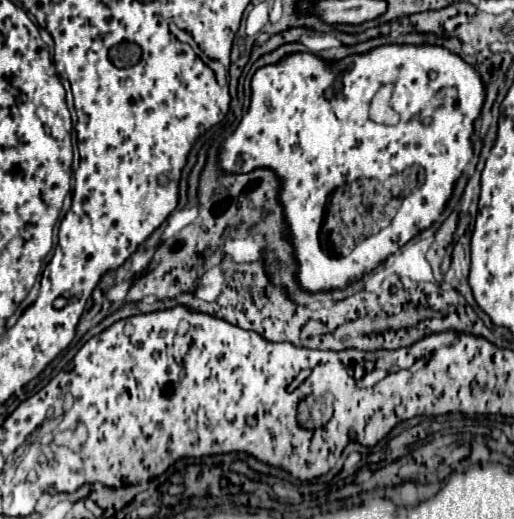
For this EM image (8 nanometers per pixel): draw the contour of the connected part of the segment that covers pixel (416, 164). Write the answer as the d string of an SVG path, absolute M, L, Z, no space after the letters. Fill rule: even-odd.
M380 45L368 53L348 55L336 63L328 63L312 53L288 53L274 65L260 67L252 77L252 101L248 113L242 117L240 125L232 135L228 135L218 151L218 169L222 173L238 175L250 173L254 169L272 169L280 181L278 203L284 207L286 237L292 243L294 259L298 263L298 285L308 293L322 293L334 289L346 289L350 283L362 279L368 271L382 265L386 259L398 253L420 231L428 229L444 211L446 203L454 193L456 181L474 157L472 149L472 87L480 89L480 101L476 113L480 115L482 103L486 99L486 87L482 77L472 65L468 65L460 55L444 49L442 45ZM394 83L392 107L400 115L398 125L374 123L368 117L368 107L374 93L386 85ZM400 171L414 171L414 191L412 197L402 201L402 207L394 215L392 223L372 237L358 243L346 257L338 251L330 251L330 237L318 235L322 227L322 215L328 195L342 183L354 179L386 179Z

